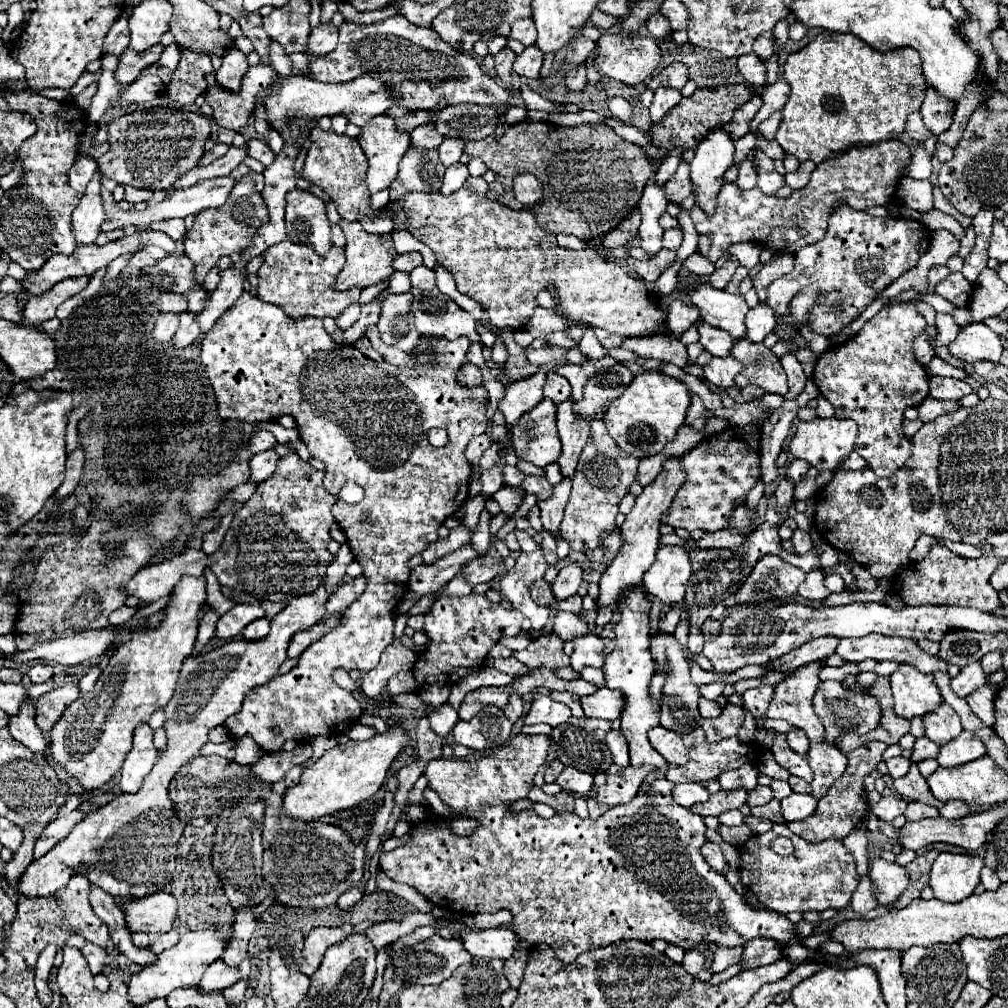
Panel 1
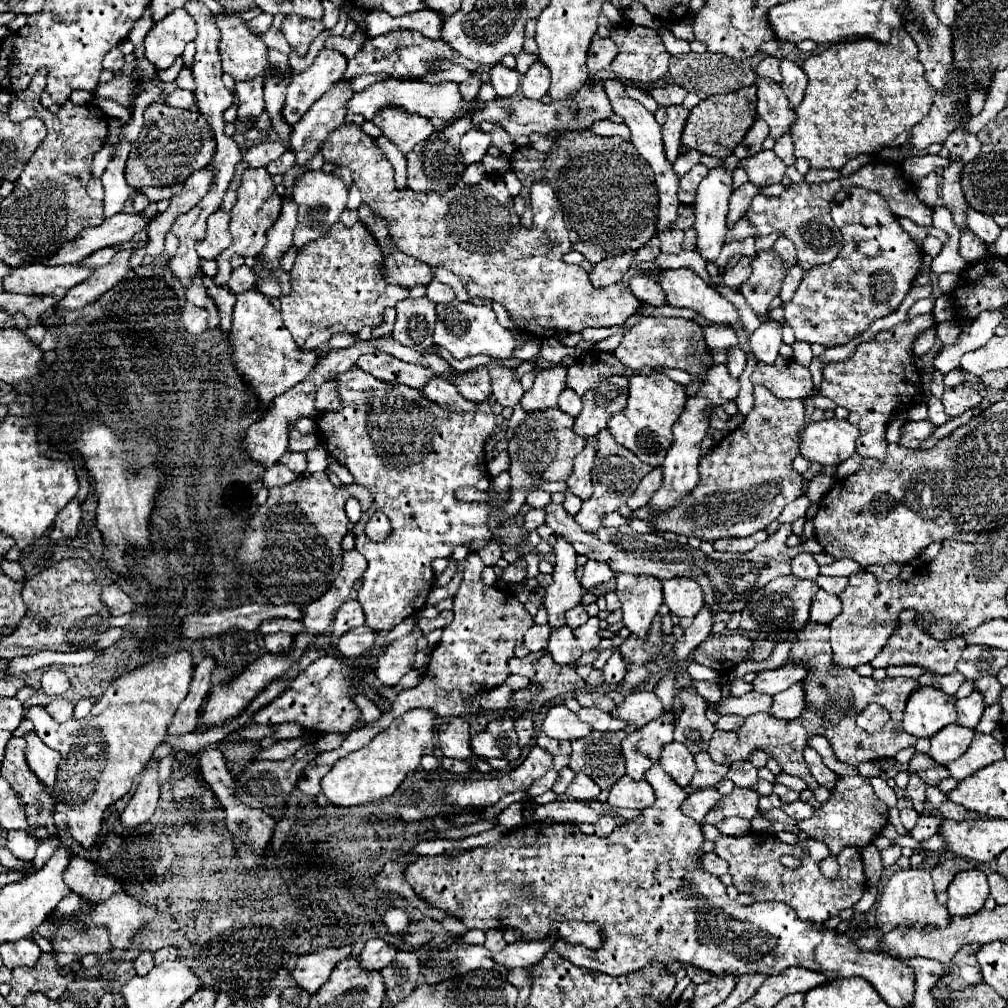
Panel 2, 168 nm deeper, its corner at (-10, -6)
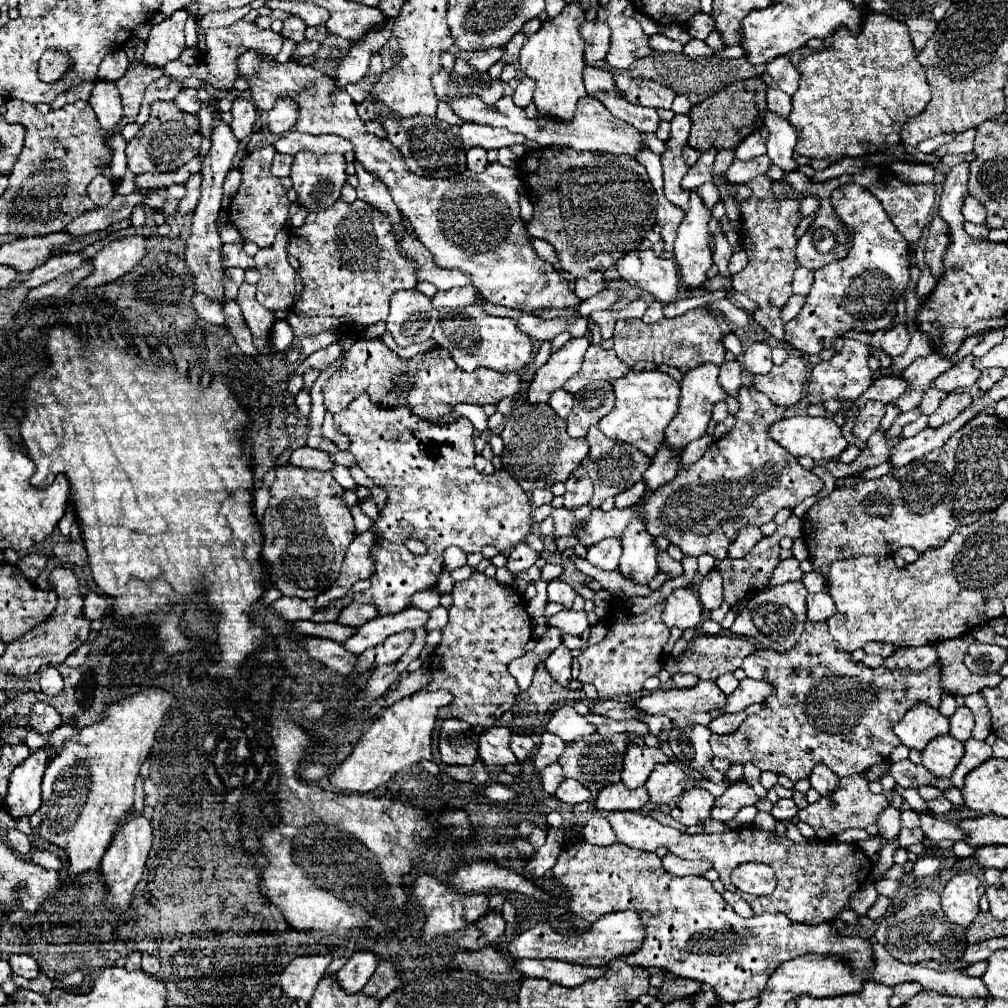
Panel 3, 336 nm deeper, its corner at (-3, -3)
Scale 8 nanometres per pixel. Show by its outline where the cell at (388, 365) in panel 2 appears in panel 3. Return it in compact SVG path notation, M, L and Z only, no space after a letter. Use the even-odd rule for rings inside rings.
M359 338L343 356L339 368L327 380L323 388L325 408L333 414L347 408L359 394L369 394L375 404L383 408L409 406L415 416L423 420L439 420L441 416L449 416L453 406L457 404L497 404L505 396L519 394L521 378L515 374L501 374L489 368L477 368L475 372L463 372L453 364L453 358L445 348L433 348L425 354L417 354L413 360L401 360L395 352L391 352L381 338L369 340Z

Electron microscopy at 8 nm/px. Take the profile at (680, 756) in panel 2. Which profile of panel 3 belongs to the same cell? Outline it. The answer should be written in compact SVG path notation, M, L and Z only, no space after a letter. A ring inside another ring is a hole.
M659 764L651 772L645 788L647 788L651 802L655 802L655 804L673 802L685 790L685 774L675 764Z

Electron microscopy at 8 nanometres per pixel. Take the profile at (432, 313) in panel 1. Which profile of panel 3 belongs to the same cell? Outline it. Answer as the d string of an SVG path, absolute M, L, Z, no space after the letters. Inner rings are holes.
M471 306L469 318L453 318L453 320L439 320L437 328L433 330L433 340L447 348L457 362L457 366L465 372L473 372L477 368L491 368L497 372L513 372L521 374L525 366L531 362L533 342L531 338L519 330L517 322L511 318L497 318L481 310L479 306Z

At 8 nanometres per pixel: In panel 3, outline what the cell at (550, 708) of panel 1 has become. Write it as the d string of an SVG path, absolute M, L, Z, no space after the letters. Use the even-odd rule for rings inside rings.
M569 704L563 706L563 708L559 708L551 716L551 720L547 724L547 730L553 732L553 734L557 734L565 742L577 742L583 736L597 732L597 728L593 724L589 724L585 716L577 714L575 708L569 706Z

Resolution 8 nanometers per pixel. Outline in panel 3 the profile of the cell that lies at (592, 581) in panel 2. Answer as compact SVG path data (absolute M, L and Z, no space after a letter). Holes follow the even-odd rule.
M601 540L587 550L587 560L601 570L617 570L621 552L623 548L619 540Z

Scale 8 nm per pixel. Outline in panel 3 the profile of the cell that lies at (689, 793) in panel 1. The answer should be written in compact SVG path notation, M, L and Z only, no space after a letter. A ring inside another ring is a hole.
M689 788L677 802L677 806L671 810L671 816L681 822L683 826L693 826L697 824L699 818L707 820L709 812L713 808L715 798L703 790L703 788Z

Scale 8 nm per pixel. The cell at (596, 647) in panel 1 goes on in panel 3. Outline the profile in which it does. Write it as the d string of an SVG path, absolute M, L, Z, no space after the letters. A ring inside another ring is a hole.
M563 610L559 614L549 616L547 624L557 626L561 632L567 632L573 636L581 636L589 626L585 612L573 612L573 610Z

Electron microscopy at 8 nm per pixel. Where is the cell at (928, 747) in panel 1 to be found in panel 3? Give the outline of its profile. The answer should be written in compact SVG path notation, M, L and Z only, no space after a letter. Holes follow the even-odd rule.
M901 760L901 762L897 762L897 764L891 764L889 766L889 774L895 778L895 782L899 784L899 786L903 786L903 788L919 788L919 786L923 786L923 784L933 784L933 786L937 786L937 788L941 788L941 790L949 790L949 788L953 788L953 784L951 784L951 780L949 778L945 778L945 780L939 780L939 778L933 778L927 770L925 770L925 766L917 766L917 764L913 764L911 760Z

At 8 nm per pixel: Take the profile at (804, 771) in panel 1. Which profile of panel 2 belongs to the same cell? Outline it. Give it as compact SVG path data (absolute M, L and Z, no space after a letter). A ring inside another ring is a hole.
M812 621L806 623L806 627L798 635L798 641L794 643L790 651L790 661L800 659L800 661L810 663L810 673L804 679L806 709L802 711L802 715L794 721L782 721L782 719L764 715L764 713L756 713L756 715L748 715L744 719L744 725L738 731L714 731L710 745L708 745L708 753L712 761L722 763L722 765L728 765L734 761L746 761L750 751L756 747L756 749L770 753L780 763L784 773L804 779L808 787L814 791L818 783L808 771L806 761L802 757L802 749L806 747L806 739L810 735L826 737L837 759L849 765L894 757L900 749L914 747L918 739L914 735L904 733L902 711L904 711L908 695L918 687L918 681L906 679L906 677L896 677L896 679L886 677L886 681L874 681L872 677L862 677L854 673L854 669L836 667L830 655L832 651L828 643L828 625L820 625ZM870 703L880 703L892 715L892 719L884 725L884 729L874 735L868 735L866 731L854 725L856 713L860 713Z

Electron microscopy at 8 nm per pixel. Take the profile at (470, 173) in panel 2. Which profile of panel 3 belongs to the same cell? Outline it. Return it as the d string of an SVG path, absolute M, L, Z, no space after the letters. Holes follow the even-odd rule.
M483 148L467 150L467 168L473 172L483 172L487 166L487 152Z

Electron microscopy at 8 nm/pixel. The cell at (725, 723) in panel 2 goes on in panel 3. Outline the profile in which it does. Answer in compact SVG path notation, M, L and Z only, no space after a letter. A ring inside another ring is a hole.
M739 712L739 714L723 714L723 716L715 718L715 720L711 720L709 728L715 734L731 734L731 732L735 732L741 726L743 720L745 720L745 712Z

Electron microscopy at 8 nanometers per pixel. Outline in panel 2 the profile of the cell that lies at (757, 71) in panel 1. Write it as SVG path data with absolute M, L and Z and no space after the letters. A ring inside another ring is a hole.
M756 79L758 87L758 115L768 123L770 137L776 139L790 129L794 123L794 111L788 105L788 99L780 87L780 83L772 83L770 79Z

